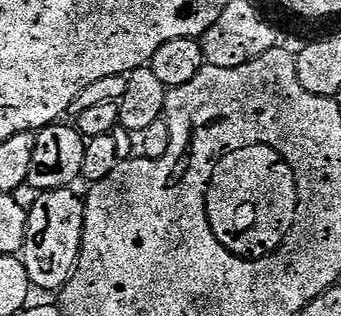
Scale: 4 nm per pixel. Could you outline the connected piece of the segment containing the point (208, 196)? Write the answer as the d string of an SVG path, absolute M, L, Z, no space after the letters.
M253 145L229 155L217 171L203 179L203 195L205 195L205 221L213 243L221 249L231 247L237 253L245 255L261 255L261 253L277 253L283 245L297 245L291 241L289 217L293 215L293 179L289 167L277 157L277 153L267 145Z

